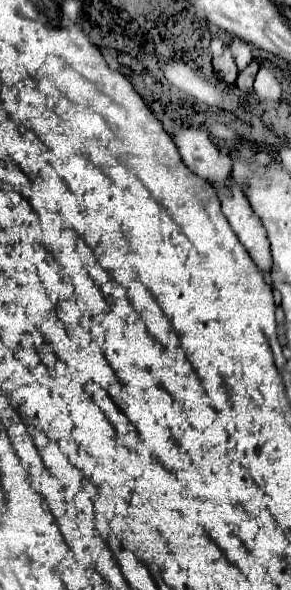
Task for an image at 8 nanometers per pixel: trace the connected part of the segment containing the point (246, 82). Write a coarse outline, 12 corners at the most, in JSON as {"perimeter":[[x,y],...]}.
{"perimeter":[[259,63],[251,65],[239,73],[237,85],[245,93],[253,91],[253,79],[259,71]]}

